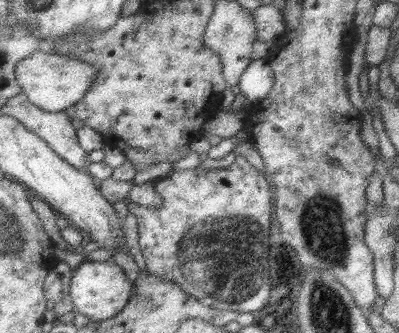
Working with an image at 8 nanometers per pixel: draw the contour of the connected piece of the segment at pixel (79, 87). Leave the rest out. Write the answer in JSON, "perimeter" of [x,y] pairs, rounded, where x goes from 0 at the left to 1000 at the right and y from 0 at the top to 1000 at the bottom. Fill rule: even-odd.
{"perimeter":[[[115,150],[90,153],[43,192],[40,228],[55,273],[93,321],[143,339],[183,321],[208,291],[236,234],[236,201]]]}

